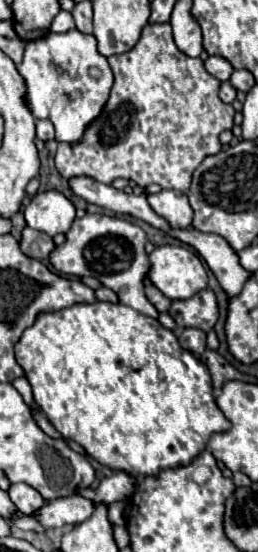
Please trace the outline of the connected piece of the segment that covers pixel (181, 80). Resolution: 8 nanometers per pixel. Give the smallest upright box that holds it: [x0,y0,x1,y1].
[55,24,235,192]

